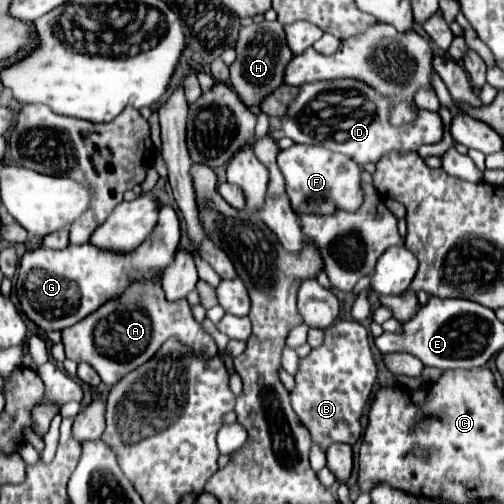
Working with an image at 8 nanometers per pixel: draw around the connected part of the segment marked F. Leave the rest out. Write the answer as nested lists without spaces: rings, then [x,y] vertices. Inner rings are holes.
[[[291,145],[285,151],[279,151],[277,165],[285,177],[287,195],[291,199],[291,205],[303,213],[321,213],[329,215],[337,209],[355,211],[361,203],[361,167],[347,159],[345,155],[325,151],[323,147],[311,147],[311,145]]]

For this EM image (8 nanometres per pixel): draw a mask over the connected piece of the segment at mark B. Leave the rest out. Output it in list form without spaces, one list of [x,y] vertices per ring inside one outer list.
[[[339,321],[325,331],[325,343],[299,361],[299,371],[295,375],[297,387],[291,393],[291,405],[311,431],[313,441],[323,449],[335,441],[355,445],[361,437],[361,413],[371,401],[375,379],[377,361],[371,351],[368,330],[357,321]]]

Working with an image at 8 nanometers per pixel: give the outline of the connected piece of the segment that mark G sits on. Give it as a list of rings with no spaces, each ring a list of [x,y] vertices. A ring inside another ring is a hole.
[[[165,205],[159,211],[155,231],[131,253],[103,251],[91,243],[69,245],[61,251],[45,247],[27,251],[21,257],[19,281],[15,285],[21,309],[43,331],[61,331],[71,327],[89,313],[97,311],[103,303],[119,299],[129,285],[161,279],[165,267],[175,261],[177,245],[179,217],[169,205]]]

